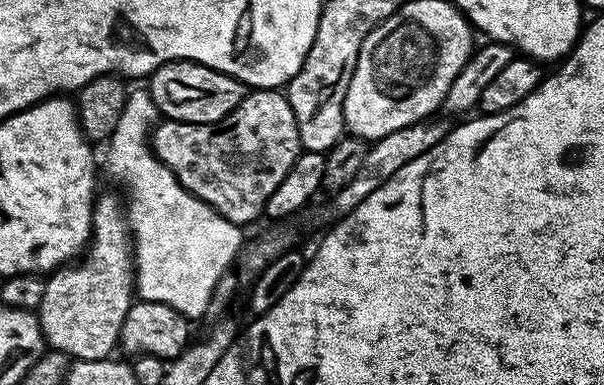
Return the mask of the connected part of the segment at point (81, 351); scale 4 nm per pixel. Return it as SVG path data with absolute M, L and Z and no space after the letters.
M118 196L96 197L93 206L93 234L87 245L87 255L68 266L56 269L45 280L43 302L39 309L41 332L52 351L62 352L73 360L110 359L118 347L127 310L135 303L133 233L129 231L129 217L123 207L122 197Z

